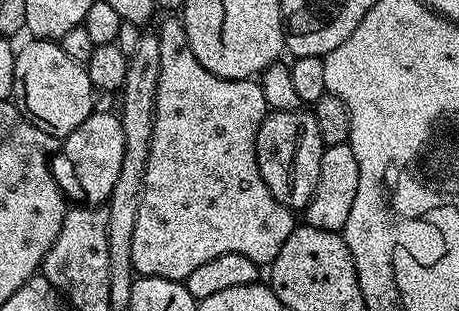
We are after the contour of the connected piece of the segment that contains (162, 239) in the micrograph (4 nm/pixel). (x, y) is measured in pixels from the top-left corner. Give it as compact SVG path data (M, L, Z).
M165 16L161 22L161 30L156 31L156 36L159 40L159 92L155 100L155 124L151 140L151 156L147 160L145 191L141 197L139 221L135 224L135 236L131 236L131 260L134 271L147 278L166 278L180 282L187 276L191 276L191 272L195 272L195 268L199 268L199 264L207 264L207 260L215 260L215 256L223 256L227 252L242 254L247 256L247 260L258 264L272 264L275 256L279 256L279 248L283 248L283 244L287 244L287 236L291 236L295 225L295 219L293 219L295 214L288 206L275 200L275 196L271 196L271 192L259 172L257 137L267 113L260 81L248 78L220 78L207 72L207 68L203 68L203 64L199 64L195 52L191 52L185 24L180 17Z

